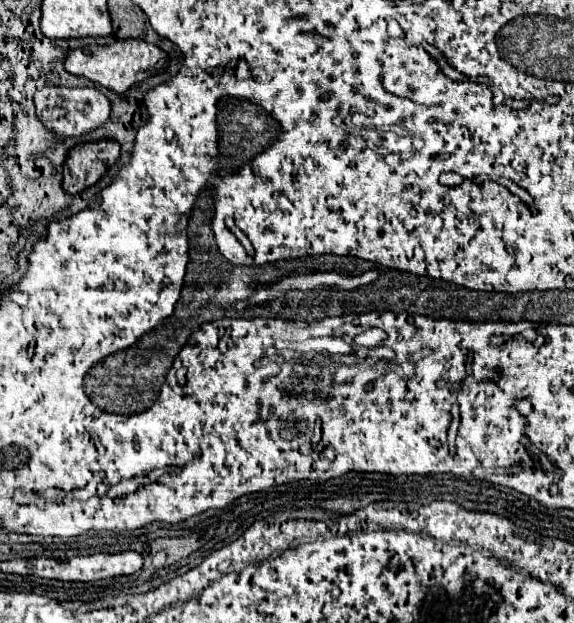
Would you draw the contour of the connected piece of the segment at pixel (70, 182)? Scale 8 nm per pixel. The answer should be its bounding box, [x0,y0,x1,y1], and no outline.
[64,140,120,194]

